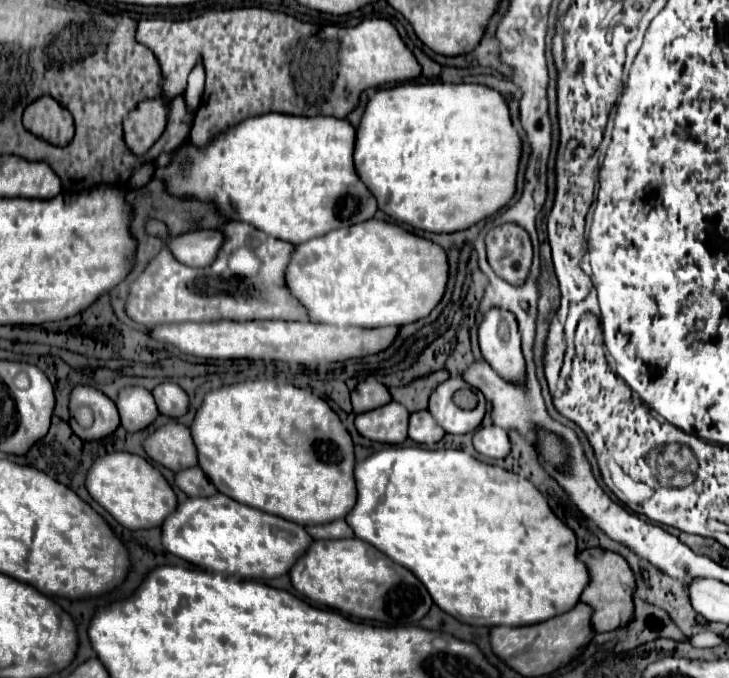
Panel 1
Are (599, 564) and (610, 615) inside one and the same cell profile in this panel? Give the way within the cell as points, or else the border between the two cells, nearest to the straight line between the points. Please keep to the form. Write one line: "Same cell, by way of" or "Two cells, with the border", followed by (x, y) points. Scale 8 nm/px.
Same cell, by way of (605, 590)

